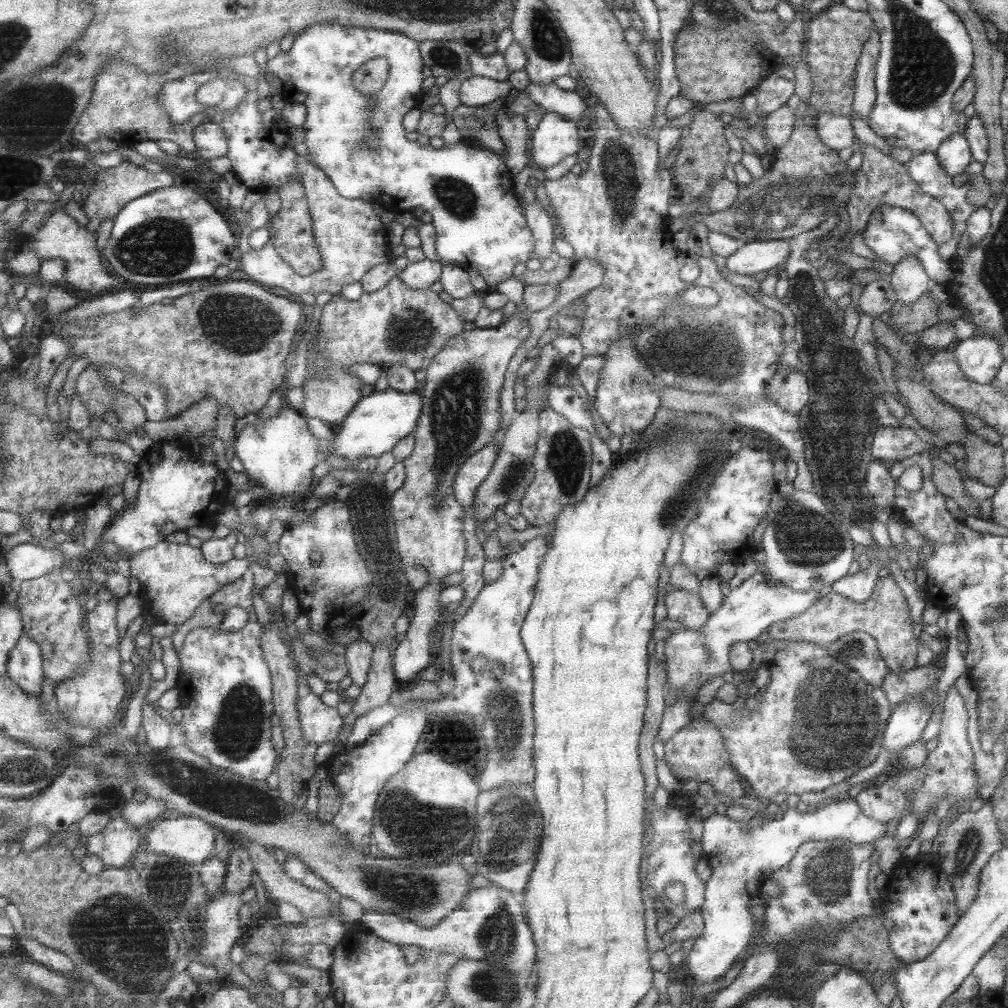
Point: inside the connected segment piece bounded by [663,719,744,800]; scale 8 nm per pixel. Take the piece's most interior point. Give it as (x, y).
(696, 752)

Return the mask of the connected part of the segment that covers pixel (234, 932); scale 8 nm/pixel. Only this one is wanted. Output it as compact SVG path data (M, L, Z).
M244 890L244 892L236 892L236 894L223 894L221 896L214 897L206 905L206 916L204 926L204 936L198 947L198 953L202 958L203 964L209 966L212 964L217 970L218 981L223 983L234 983L241 987L246 987L249 992L257 992L261 988L261 983L253 982L243 970L241 970L240 964L235 964L231 960L231 950L235 948L237 940L243 936L243 926L241 926L241 920L239 920L239 908L243 906L243 903L247 901L250 895L250 890Z

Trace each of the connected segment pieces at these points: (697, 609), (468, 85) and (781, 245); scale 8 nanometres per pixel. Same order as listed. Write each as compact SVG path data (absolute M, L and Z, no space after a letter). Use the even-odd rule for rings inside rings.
M672 589L667 592L664 597L664 606L666 608L665 624L677 620L683 624L685 630L697 630L705 624L709 616L698 594L691 594L684 590Z
M470 74L460 88L461 102L467 106L495 105L497 98L506 97L511 85L507 80L496 81Z
M786 240L748 243L725 257L724 268L729 273L759 277L776 266L782 266L787 256L789 244Z

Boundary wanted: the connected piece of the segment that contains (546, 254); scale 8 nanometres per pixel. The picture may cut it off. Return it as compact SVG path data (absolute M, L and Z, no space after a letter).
M537 198L525 208L525 220L533 238L533 253L535 258L550 258L552 251L553 224L549 211L543 210Z

